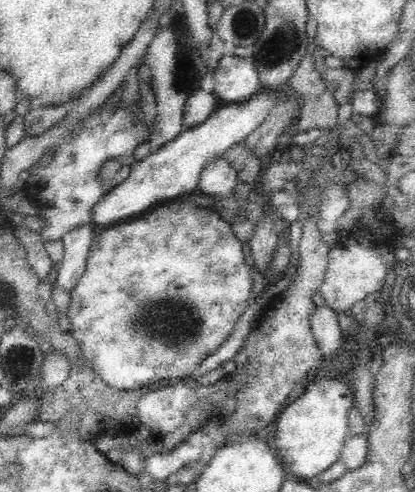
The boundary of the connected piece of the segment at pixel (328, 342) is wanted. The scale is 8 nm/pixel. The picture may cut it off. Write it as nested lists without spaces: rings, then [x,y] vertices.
[[[318,303],[310,319],[316,345],[320,348],[324,359],[332,359],[344,341],[337,315],[333,309]]]

